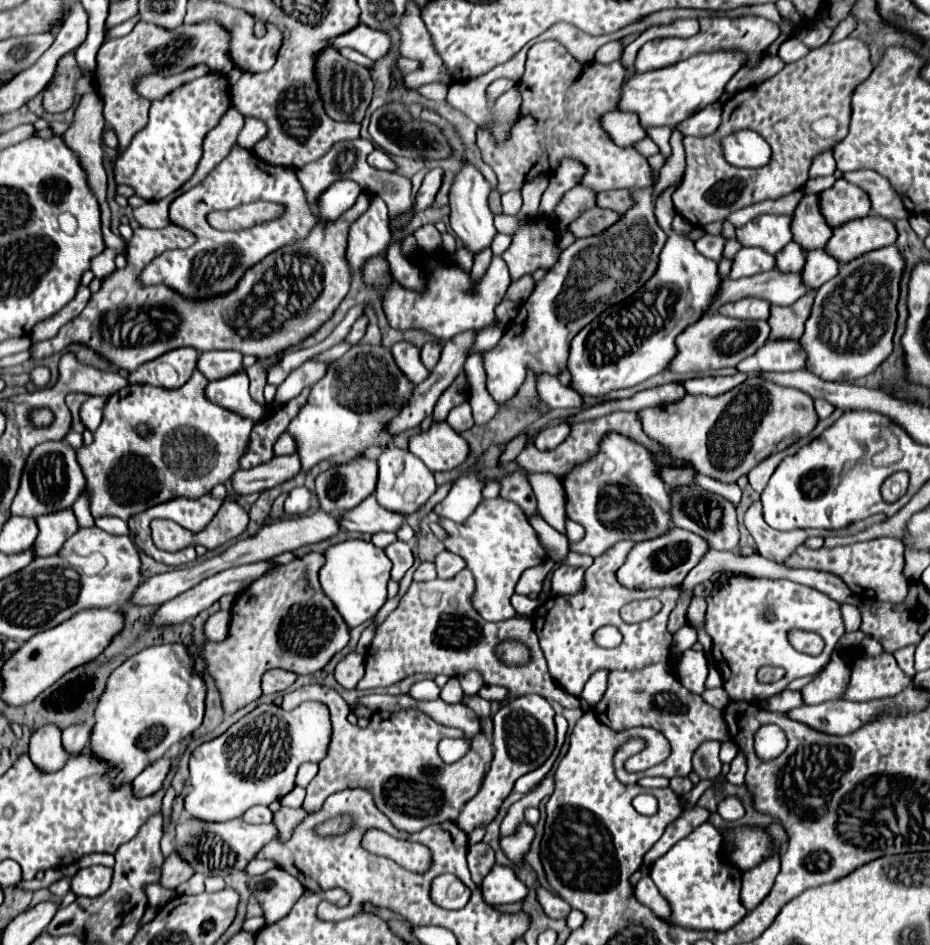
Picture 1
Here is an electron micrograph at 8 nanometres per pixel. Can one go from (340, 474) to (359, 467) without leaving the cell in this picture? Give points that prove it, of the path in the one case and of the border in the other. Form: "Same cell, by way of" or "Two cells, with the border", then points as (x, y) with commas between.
Same cell, by way of (349, 470)

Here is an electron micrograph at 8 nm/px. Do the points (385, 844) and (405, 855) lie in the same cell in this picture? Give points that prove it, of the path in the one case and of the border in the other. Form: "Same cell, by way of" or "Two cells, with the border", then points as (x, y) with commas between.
Same cell, by way of (395, 853)

